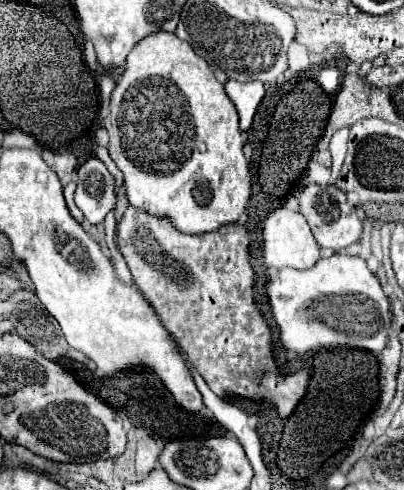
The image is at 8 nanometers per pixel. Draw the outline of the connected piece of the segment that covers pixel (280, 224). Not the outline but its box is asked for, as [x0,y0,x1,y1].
[264,208,320,270]

